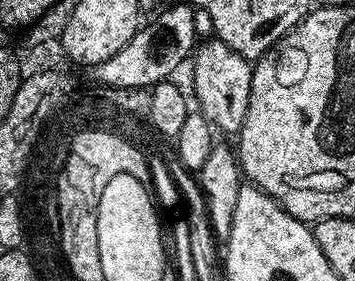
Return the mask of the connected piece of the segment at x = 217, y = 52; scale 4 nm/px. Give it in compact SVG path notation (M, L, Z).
M211 37L196 46L190 67L191 75L195 78L195 99L199 102L198 110L211 122L212 128L220 132L240 131L245 121L245 113L249 109L252 64L236 51L228 49L217 37Z

